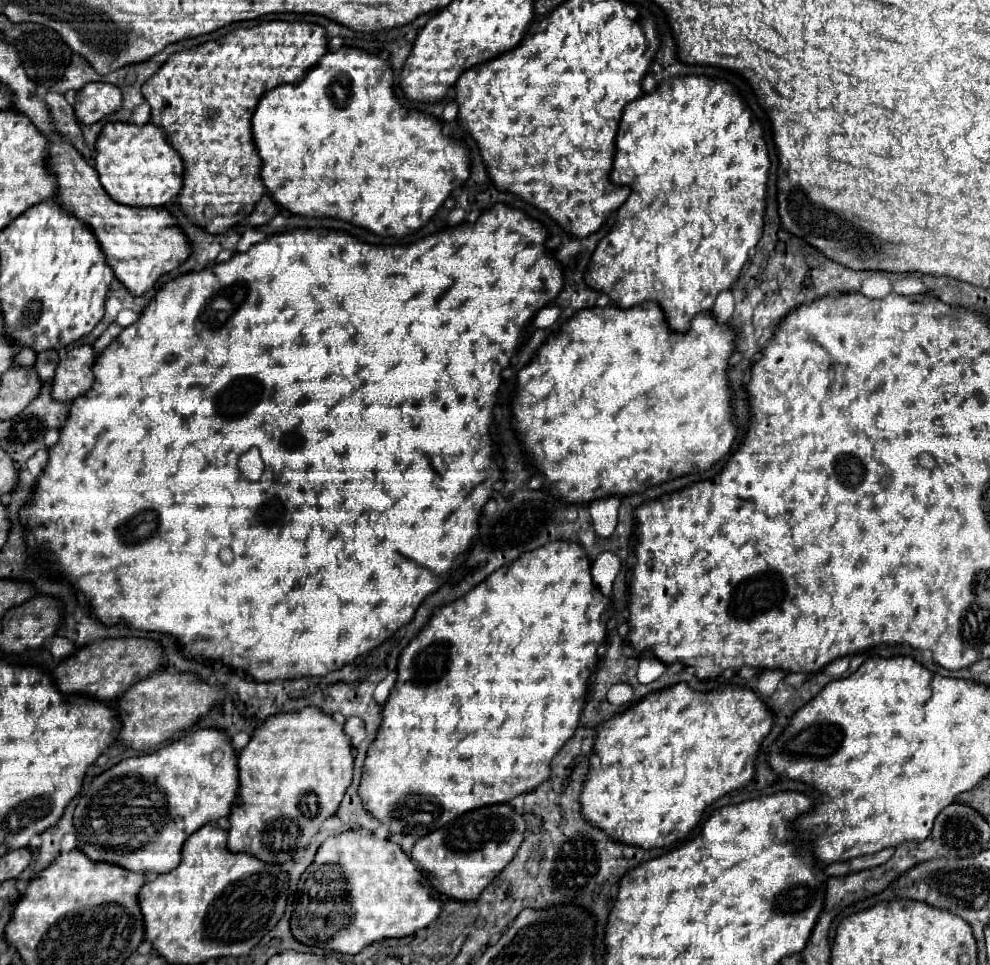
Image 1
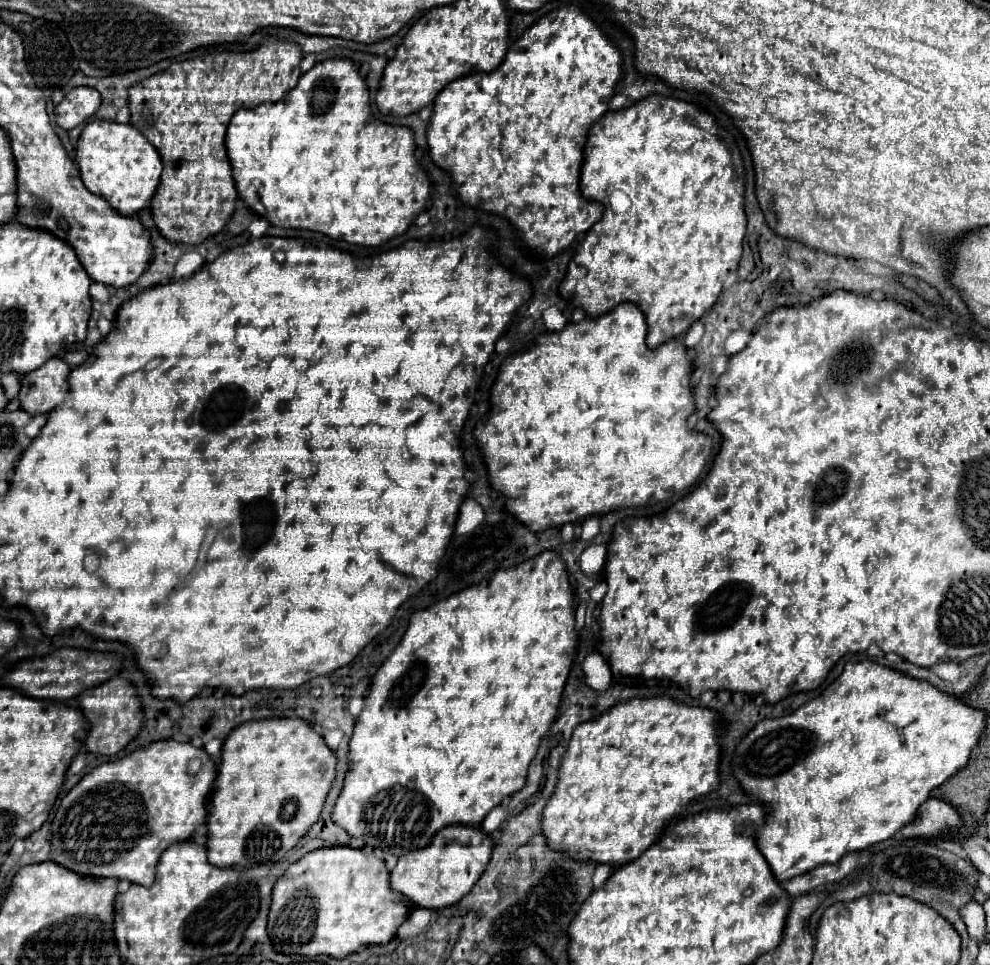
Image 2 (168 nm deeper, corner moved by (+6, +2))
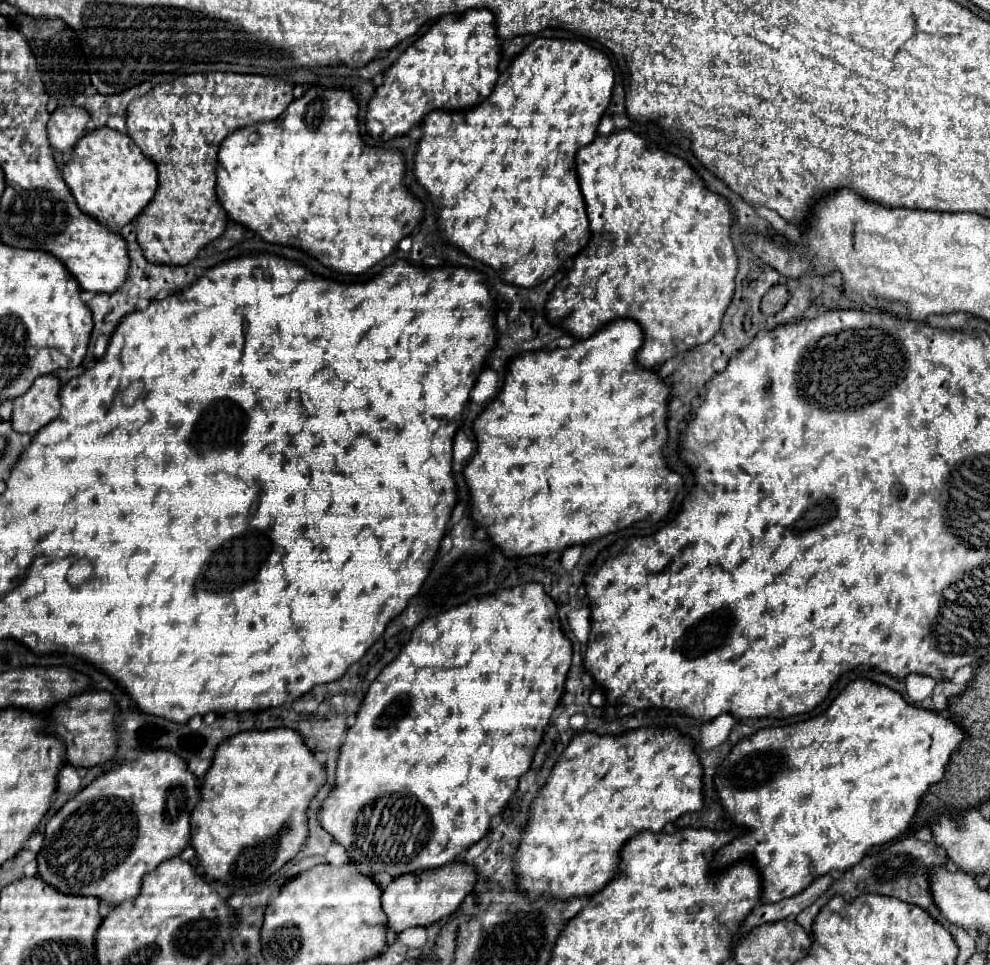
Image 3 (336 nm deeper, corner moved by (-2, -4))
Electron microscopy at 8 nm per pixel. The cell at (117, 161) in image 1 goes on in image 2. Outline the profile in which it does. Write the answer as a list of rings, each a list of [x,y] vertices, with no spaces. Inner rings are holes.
[[[90,121],[84,127],[76,143],[74,161],[80,169],[80,179],[86,189],[94,195],[104,197],[114,211],[126,217],[136,215],[138,211],[148,207],[162,173],[162,161],[158,151],[146,141],[146,137],[138,129],[134,129],[132,125],[108,121]]]

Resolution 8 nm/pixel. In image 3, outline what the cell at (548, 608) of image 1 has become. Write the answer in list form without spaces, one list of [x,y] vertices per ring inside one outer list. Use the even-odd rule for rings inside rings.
[[[526,583],[520,587],[492,593],[488,597],[470,599],[468,603],[462,603],[458,607],[452,607],[436,617],[418,623],[416,629],[412,631],[410,641],[400,651],[400,655],[390,665],[386,665],[382,673],[376,677],[376,681],[370,685],[362,701],[362,709],[356,715],[356,723],[346,733],[338,757],[336,785],[330,797],[322,803],[322,811],[320,811],[322,827],[328,833],[332,833],[340,845],[344,845],[350,851],[354,863],[366,869],[370,865],[372,875],[390,873],[392,877],[398,877],[404,873],[434,869],[452,863],[462,851],[466,851],[470,845],[474,845],[488,833],[492,817],[502,813],[502,809],[518,789],[520,777],[526,771],[530,771],[544,729],[550,723],[556,705],[564,695],[564,683],[570,671],[570,659],[572,659],[572,645],[562,631],[558,619],[558,605],[544,591],[542,583]]]

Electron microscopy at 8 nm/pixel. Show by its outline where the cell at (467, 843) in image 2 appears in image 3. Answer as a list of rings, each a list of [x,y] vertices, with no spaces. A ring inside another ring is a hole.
[[[454,861],[452,865],[442,865],[436,869],[424,869],[418,873],[406,873],[396,877],[382,891],[382,909],[388,915],[388,927],[396,933],[414,925],[432,925],[456,913],[460,903],[470,895],[476,883],[476,867],[466,861]]]

